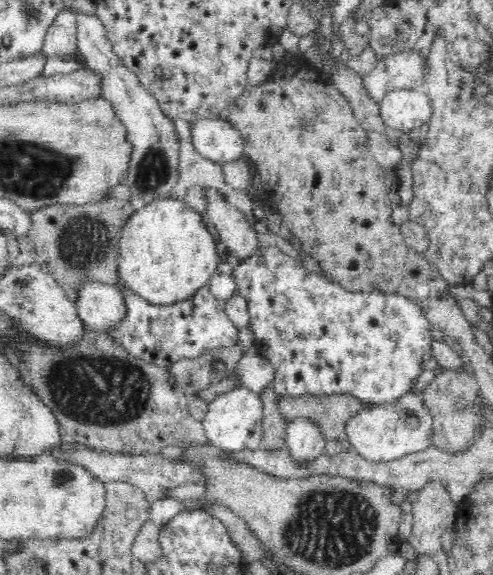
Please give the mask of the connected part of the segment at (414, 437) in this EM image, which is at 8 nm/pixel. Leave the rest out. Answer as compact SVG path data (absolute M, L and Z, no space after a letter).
M408 392L392 404L378 404L362 410L348 420L348 438L351 446L366 462L394 461L403 456L422 452L433 446L434 419L421 397Z

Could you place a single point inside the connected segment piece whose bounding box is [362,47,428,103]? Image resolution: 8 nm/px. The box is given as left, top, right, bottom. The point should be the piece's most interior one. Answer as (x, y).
(406, 69)

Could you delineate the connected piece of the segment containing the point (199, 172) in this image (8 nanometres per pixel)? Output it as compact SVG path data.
M180 118L174 120L176 131L180 136L180 156L178 180L170 190L170 196L178 196L178 200L182 200L188 188L195 185L215 188L224 196L231 188L224 182L221 164L198 154L191 143L190 124L192 121L180 120Z

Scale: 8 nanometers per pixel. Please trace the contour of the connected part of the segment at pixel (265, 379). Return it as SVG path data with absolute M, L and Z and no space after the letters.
M253 345L243 351L244 355L234 368L236 384L238 387L260 393L266 385L272 385L273 368Z

